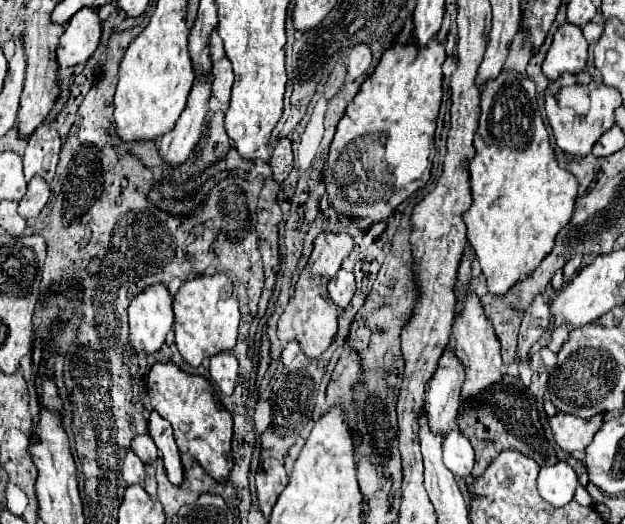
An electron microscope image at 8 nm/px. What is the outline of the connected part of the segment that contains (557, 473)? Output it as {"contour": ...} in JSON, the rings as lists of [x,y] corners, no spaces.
{"contour":[[[556,462],[554,466],[540,468],[538,490],[540,496],[552,506],[556,508],[566,506],[572,500],[576,486],[578,486],[576,472],[566,462]]]}

